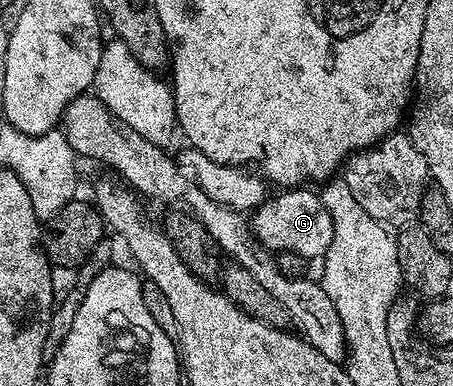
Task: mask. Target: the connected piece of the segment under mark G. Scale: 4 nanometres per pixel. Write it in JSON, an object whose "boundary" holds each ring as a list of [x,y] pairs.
{"boundary":[[[291,187],[267,200],[250,214],[249,224],[256,241],[272,254],[296,253],[308,259],[322,259],[333,243],[333,219],[319,198],[318,192],[310,193],[307,187]]]}

